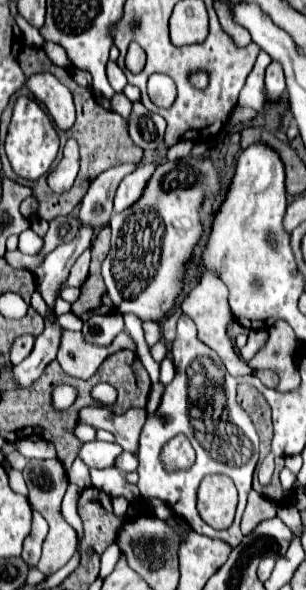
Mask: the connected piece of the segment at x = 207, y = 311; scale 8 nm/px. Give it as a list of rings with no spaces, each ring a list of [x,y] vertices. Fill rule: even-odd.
[[[206,274],[188,294],[188,298],[182,302],[182,311],[188,314],[198,328],[198,340],[204,342],[206,346],[210,346],[224,362],[226,370],[232,376],[242,376],[242,374],[250,374],[252,368],[238,356],[238,350],[234,346],[234,342],[228,336],[228,328],[230,324],[234,324],[234,314],[228,306],[228,288],[224,286],[224,282],[212,274]]]

